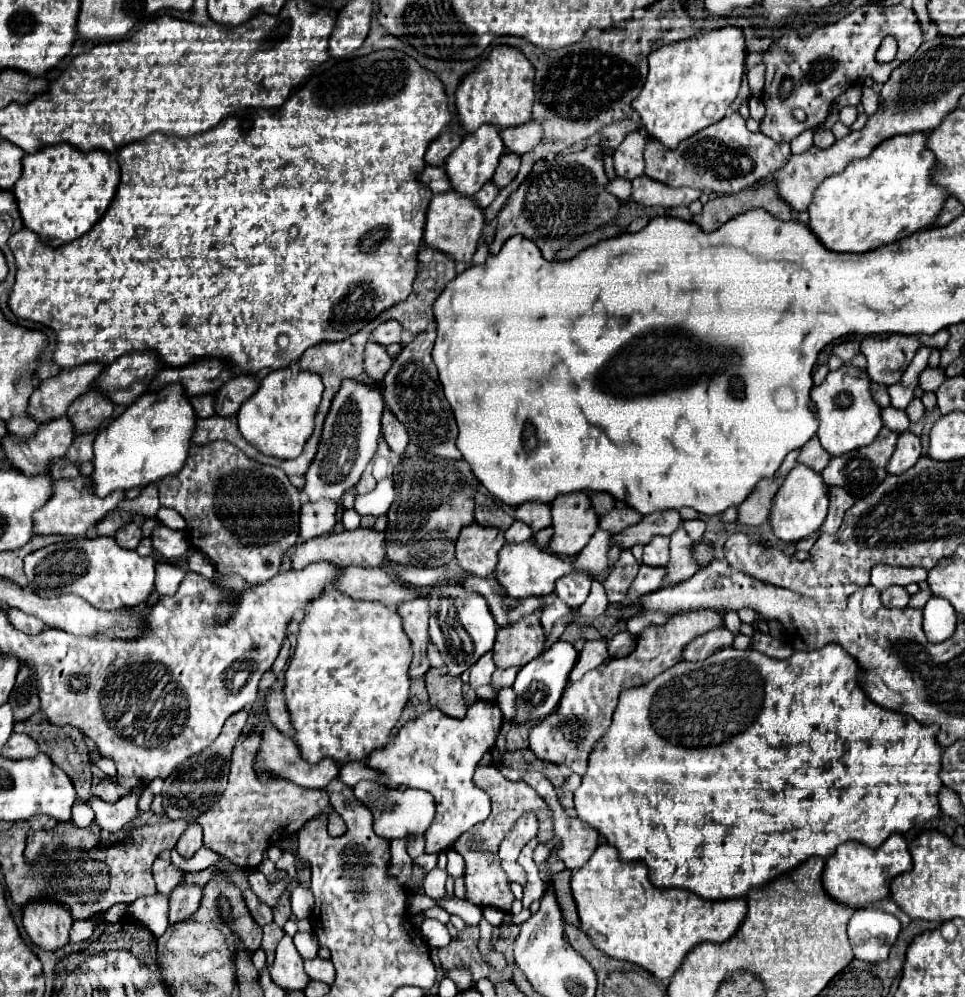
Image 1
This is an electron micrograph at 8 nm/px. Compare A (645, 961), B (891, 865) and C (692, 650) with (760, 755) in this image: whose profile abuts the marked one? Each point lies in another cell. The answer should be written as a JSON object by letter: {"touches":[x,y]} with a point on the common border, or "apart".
{"A":{"touches":[665,887]},"B":{"touches":[863,843]},"C":{"touches":[708,657]}}

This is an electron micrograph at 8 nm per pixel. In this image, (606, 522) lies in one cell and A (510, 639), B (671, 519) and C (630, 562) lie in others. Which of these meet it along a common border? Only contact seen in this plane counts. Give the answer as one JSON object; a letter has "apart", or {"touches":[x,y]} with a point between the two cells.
{"A":"apart","B":{"touches":[628,527]},"C":"apart"}

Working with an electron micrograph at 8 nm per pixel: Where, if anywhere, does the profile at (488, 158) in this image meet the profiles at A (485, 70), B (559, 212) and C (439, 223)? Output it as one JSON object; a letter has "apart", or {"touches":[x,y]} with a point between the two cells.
{"A":{"touches":[483,124]},"B":"apart","C":{"touches":[462,193]}}

